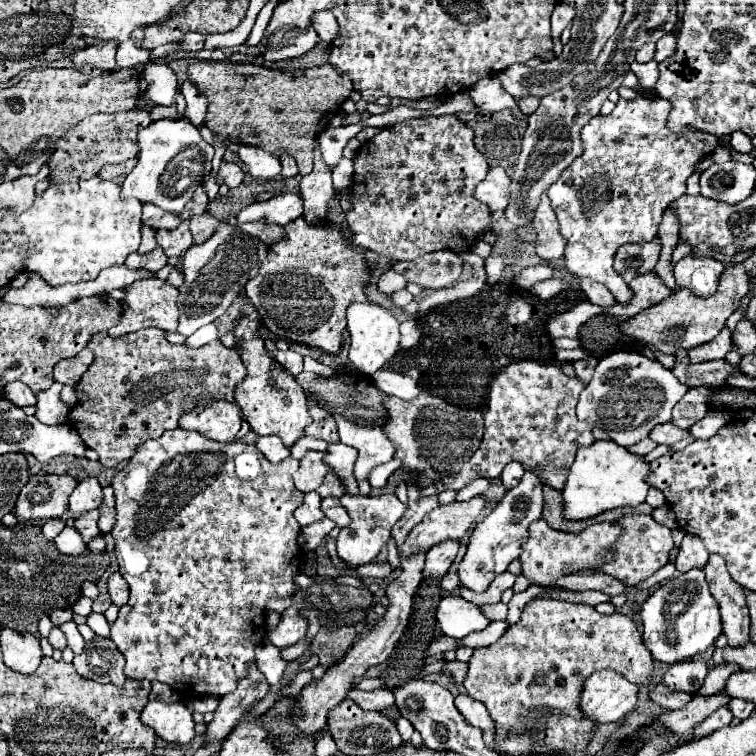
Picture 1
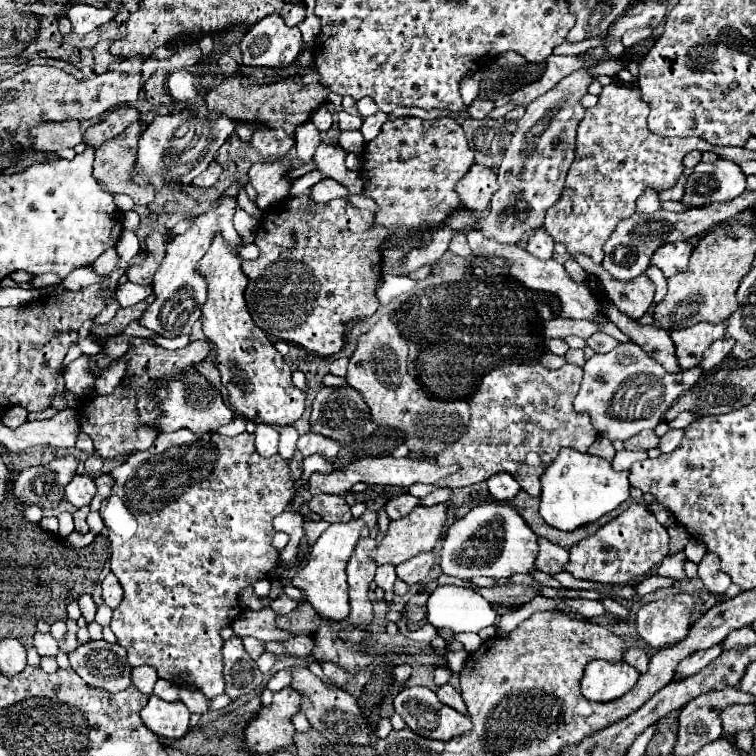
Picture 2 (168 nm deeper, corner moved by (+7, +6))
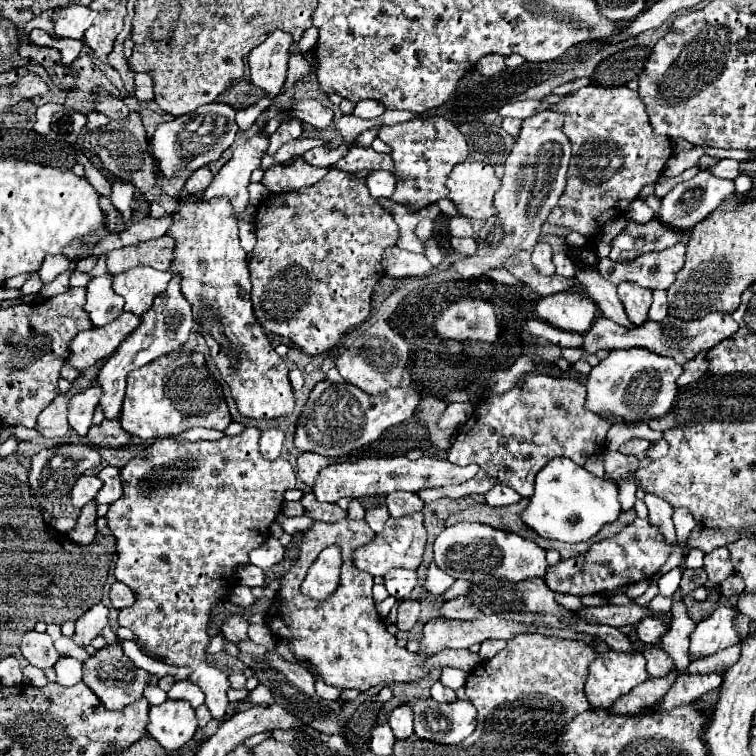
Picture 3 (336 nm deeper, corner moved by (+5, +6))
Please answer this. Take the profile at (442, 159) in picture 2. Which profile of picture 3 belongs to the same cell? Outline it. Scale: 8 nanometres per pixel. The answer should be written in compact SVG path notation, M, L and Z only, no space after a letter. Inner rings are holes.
M441 116L409 120L409 122L395 124L395 126L383 126L379 130L379 138L393 148L391 156L395 160L395 168L401 170L403 174L403 180L397 182L393 202L409 204L411 210L425 208L445 198L449 194L445 186L447 174L453 170L457 162L463 162L469 156L465 136L459 132L459 128L453 122Z

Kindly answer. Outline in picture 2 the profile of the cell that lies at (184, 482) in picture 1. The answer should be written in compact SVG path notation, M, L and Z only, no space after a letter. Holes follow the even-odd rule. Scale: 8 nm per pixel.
M177 430L169 434L159 434L153 446L145 452L133 452L123 464L113 468L109 476L115 480L113 492L105 502L101 504L101 518L105 522L105 528L109 530L109 540L111 540L111 572L117 576L121 582L125 596L121 604L113 610L113 620L111 620L111 630L117 636L117 644L127 650L127 662L131 668L137 666L153 666L157 670L159 678L173 680L177 686L195 686L199 688L207 698L215 698L223 694L225 690L225 678L223 678L223 660L221 660L221 648L225 640L221 638L221 630L231 626L231 622L243 612L241 606L237 604L237 596L243 588L253 586L259 580L265 580L267 574L279 564L279 552L273 548L271 540L275 536L273 528L273 518L285 510L287 504L293 502L295 498L295 482L289 476L287 460L281 458L281 454L263 458L257 454L253 446L253 434L243 432L235 438L227 438L221 434L193 434L191 430Z

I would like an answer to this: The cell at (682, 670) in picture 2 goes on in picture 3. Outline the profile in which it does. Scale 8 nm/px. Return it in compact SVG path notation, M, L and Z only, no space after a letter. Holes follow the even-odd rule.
M719 606L709 618L701 620L691 634L691 654L705 658L717 650L725 650L741 642L741 636L733 624L737 616L735 608Z

